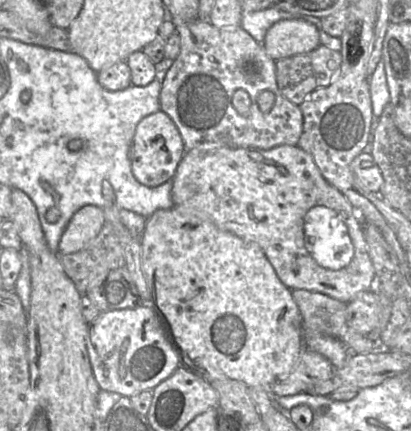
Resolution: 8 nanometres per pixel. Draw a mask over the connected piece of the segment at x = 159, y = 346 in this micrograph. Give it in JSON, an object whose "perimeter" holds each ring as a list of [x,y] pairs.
{"perimeter":[[[148,305],[101,312],[90,324],[90,342],[90,363],[100,389],[125,397],[152,391],[180,367],[178,353],[164,324]]]}

